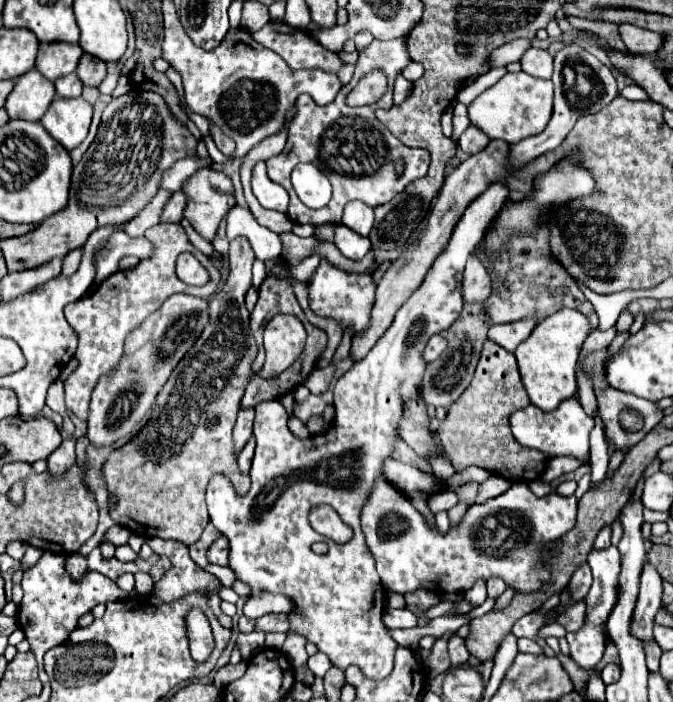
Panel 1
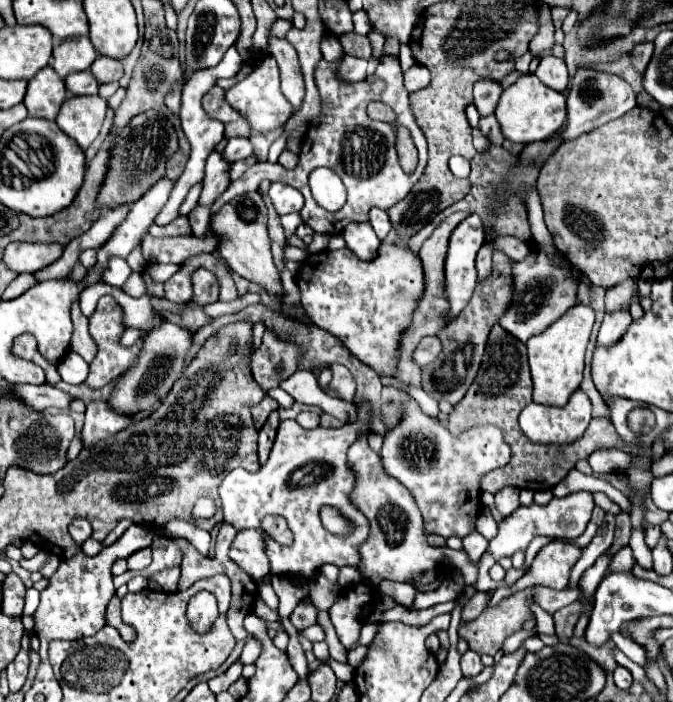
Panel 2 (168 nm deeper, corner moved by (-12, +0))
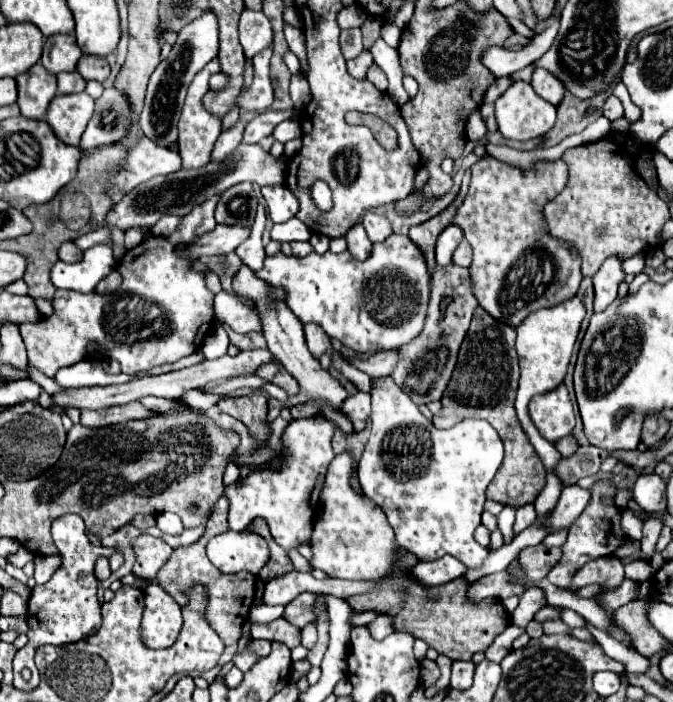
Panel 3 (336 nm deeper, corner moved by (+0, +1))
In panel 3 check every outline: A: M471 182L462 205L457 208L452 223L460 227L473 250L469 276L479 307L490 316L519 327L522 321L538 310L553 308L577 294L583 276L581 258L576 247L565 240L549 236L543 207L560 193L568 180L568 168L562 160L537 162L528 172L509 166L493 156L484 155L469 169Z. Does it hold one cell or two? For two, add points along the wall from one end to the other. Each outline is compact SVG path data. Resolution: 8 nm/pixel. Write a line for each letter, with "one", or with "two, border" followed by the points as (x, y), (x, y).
A: one

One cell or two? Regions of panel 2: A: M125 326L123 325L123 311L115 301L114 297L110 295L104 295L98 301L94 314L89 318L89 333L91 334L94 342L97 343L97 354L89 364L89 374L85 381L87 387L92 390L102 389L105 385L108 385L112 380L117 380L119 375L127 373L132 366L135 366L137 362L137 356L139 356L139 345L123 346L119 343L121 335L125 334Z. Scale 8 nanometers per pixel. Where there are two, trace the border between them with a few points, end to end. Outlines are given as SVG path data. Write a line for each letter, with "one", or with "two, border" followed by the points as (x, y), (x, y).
A: one

